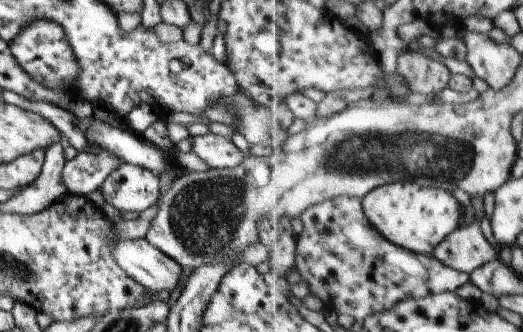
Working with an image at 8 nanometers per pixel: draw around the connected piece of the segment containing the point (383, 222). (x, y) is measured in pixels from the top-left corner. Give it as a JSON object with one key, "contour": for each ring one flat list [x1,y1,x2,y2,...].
{"contour":[[395,182,376,188,363,199,367,216,395,244,419,254,433,254,438,246,461,229,463,206,453,192,417,182]]}

